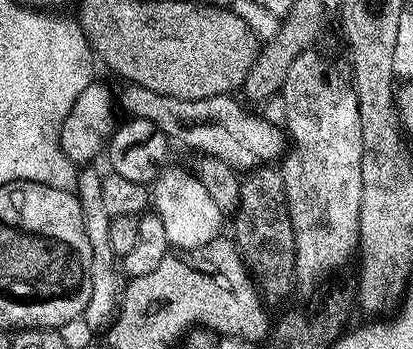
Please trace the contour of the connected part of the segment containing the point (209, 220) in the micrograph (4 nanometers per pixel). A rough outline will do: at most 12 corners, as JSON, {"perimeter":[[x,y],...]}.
{"perimeter":[[168,167],[153,209],[168,246],[194,251],[225,221],[194,172]]}

